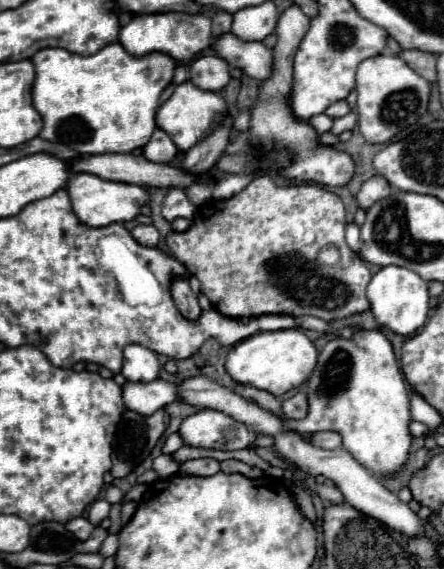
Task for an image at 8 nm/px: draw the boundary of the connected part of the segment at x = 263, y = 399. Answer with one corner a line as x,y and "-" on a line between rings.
236,382
232,384
232,388
234,388
238,394
242,394
242,396
254,400
254,402
258,402
262,408
274,412
276,416
282,416
282,406
280,406
280,402
278,402
270,392
256,390
256,388
250,388
250,386
242,386
242,384
236,384

